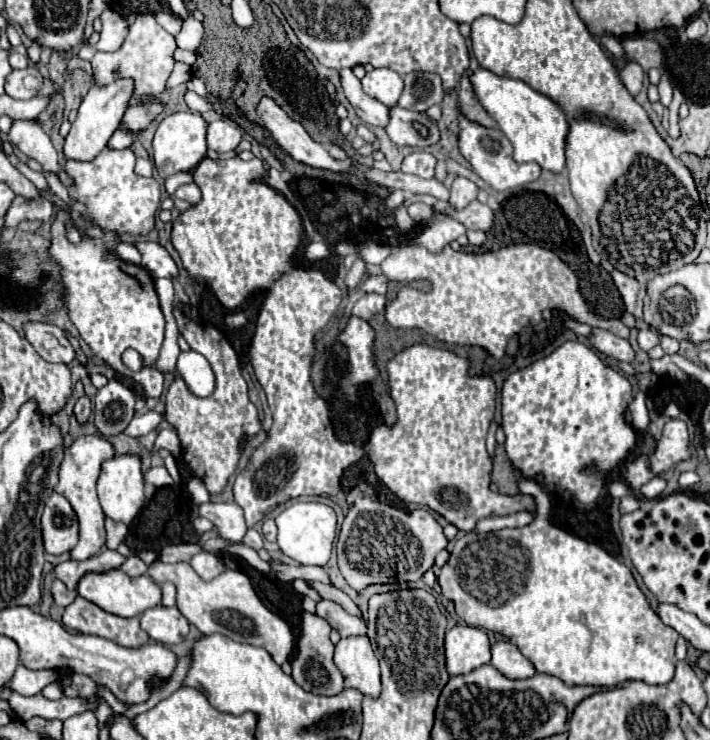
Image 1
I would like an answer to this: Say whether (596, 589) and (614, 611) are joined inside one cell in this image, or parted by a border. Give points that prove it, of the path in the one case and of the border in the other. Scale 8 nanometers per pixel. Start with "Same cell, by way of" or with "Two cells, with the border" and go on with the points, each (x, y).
Same cell, by way of (607, 600)

